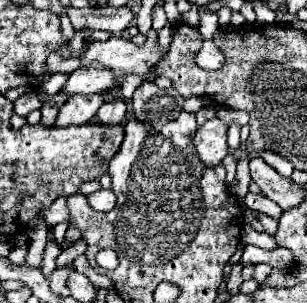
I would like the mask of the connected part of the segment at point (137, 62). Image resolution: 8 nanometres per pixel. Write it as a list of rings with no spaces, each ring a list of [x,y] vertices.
[[[151,29],[147,34],[145,46],[135,46],[131,40],[123,36],[111,36],[105,42],[93,40],[83,48],[79,56],[81,66],[89,64],[103,64],[107,70],[113,72],[115,80],[121,82],[127,74],[141,74],[145,76],[153,64],[163,58],[163,52],[157,46],[157,32]]]

